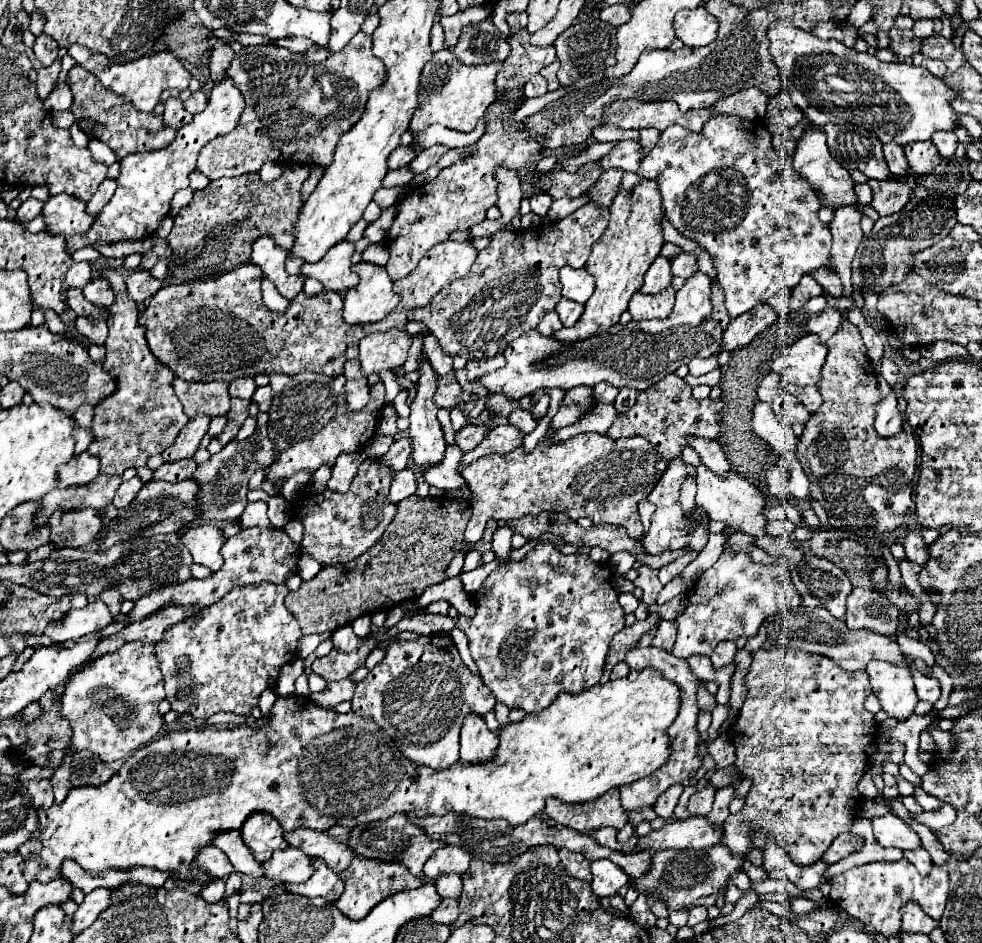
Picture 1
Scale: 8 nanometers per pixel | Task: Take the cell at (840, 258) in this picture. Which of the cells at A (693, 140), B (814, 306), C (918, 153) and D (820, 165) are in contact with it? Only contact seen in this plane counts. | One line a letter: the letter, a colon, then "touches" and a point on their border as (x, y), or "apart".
A: touches (831, 244)
B: apart
C: apart
D: touches (845, 206)

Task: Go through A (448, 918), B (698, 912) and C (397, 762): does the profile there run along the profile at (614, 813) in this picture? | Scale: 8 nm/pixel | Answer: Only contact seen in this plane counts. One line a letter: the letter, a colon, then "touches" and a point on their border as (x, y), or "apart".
A: apart
B: apart
C: touches (575, 803)

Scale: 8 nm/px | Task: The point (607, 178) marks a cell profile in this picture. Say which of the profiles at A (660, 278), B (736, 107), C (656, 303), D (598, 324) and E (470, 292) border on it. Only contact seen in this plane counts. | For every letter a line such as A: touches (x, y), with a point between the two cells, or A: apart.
A: apart
B: apart
C: apart
D: touches (614, 198)
E: touches (598, 203)

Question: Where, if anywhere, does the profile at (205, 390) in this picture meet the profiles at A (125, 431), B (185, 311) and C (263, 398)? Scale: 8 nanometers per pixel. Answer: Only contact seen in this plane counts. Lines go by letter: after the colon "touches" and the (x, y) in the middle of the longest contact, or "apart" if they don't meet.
A: touches (179, 399)
B: touches (202, 381)
C: apart

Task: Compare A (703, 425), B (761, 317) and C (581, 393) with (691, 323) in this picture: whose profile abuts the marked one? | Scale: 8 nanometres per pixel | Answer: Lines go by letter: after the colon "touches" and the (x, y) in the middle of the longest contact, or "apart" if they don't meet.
A: touches (655, 383)
B: touches (721, 339)
C: touches (580, 385)

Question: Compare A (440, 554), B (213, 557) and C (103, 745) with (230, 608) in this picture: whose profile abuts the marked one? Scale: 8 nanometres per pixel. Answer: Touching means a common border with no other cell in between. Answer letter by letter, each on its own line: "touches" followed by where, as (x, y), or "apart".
A: touches (292, 613)
B: apart
C: touches (161, 670)

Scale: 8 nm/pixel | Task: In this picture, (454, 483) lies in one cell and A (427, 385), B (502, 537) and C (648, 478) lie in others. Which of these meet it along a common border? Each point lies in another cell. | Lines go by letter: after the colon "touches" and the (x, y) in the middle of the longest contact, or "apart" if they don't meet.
A: touches (440, 462)
B: apart
C: touches (464, 478)

